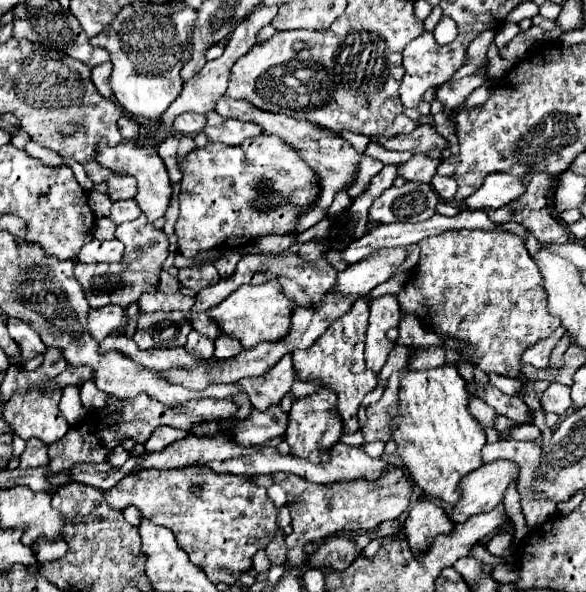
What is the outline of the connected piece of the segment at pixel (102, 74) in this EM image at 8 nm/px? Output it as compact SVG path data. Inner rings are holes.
M105 62L91 70L91 78L97 80L97 90L105 98L111 98L111 94L113 94L111 86L109 86L109 76L111 76L111 62Z

